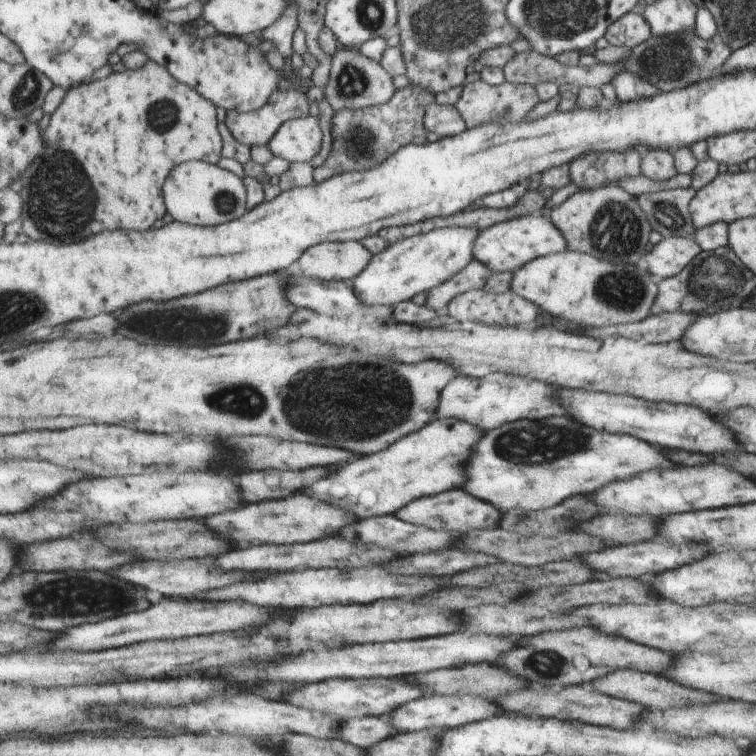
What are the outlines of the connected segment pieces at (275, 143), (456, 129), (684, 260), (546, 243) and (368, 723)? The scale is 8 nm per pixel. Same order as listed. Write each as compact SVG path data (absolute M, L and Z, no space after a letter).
M305 116L286 121L270 140L274 156L290 163L305 163L318 154L322 142L322 130L314 116Z
M430 103L425 112L426 130L438 134L441 138L460 134L467 128L464 119L454 105Z
M676 235L654 245L644 257L648 262L648 270L653 275L668 278L681 273L701 252L696 238Z
M524 215L487 229L480 229L475 241L474 259L483 262L494 273L513 273L538 257L566 251L568 245L566 236L549 216Z
M389 714L343 720L338 740L368 749L400 732Z

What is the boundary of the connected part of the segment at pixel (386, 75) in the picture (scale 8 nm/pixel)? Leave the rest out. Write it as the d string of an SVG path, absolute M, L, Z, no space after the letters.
M359 49L336 51L331 57L332 70L328 80L324 80L324 93L334 112L340 109L361 109L370 105L379 105L390 101L396 88L392 84L390 73L374 59L370 60Z

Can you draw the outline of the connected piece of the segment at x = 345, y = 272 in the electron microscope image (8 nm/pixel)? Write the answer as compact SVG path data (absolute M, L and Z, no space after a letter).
M360 242L317 244L302 253L298 266L304 277L323 281L347 281L357 277L374 258Z

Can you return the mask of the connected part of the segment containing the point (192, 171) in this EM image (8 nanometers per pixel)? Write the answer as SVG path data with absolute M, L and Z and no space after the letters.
M192 161L178 166L170 176L170 182L166 182L166 202L170 202L170 212L176 220L194 226L218 226L244 216L247 190L234 172L214 163Z

